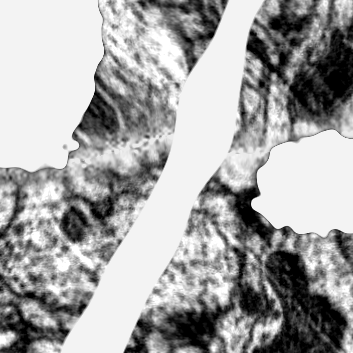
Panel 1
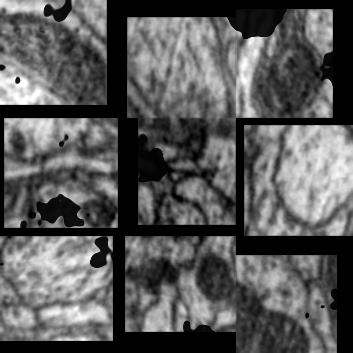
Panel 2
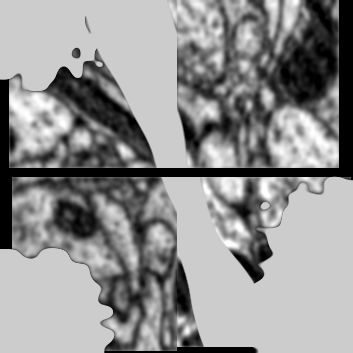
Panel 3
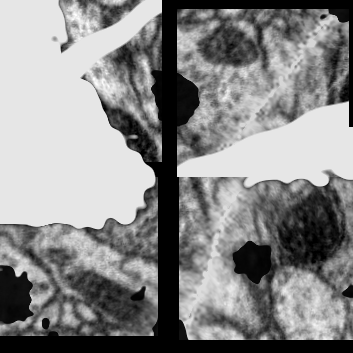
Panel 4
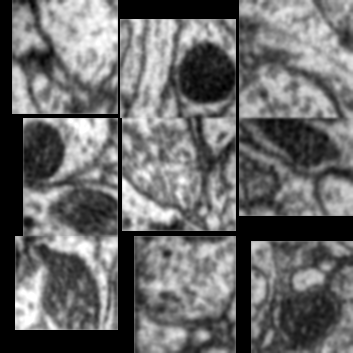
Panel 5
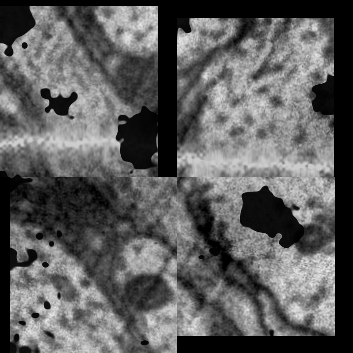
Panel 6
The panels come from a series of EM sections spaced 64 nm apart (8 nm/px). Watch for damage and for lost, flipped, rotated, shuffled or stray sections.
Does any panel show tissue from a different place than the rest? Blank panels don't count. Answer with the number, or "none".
6

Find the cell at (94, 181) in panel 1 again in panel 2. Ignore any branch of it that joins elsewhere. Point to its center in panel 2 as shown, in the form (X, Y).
(142, 197)

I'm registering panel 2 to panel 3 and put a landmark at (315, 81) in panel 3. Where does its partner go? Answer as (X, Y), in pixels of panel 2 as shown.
(297, 95)

